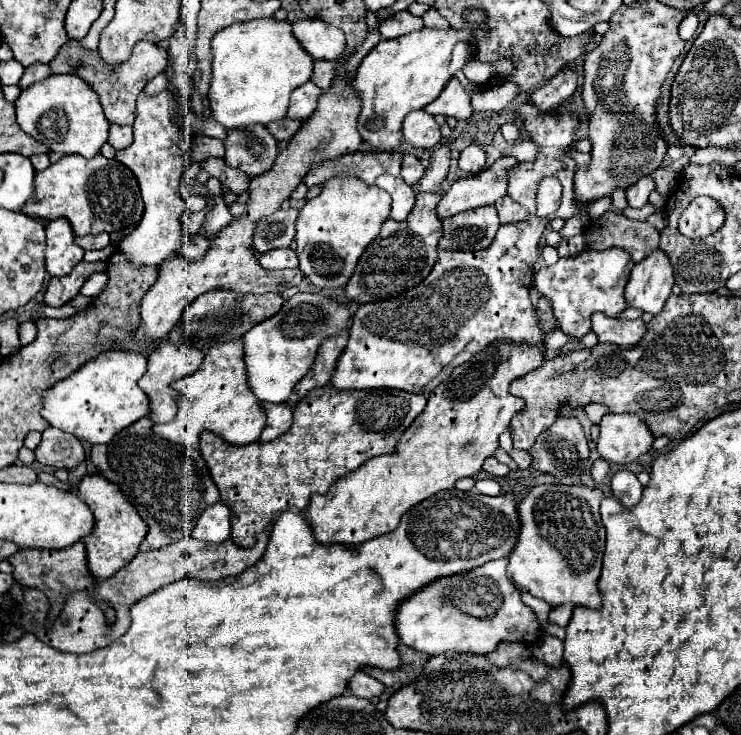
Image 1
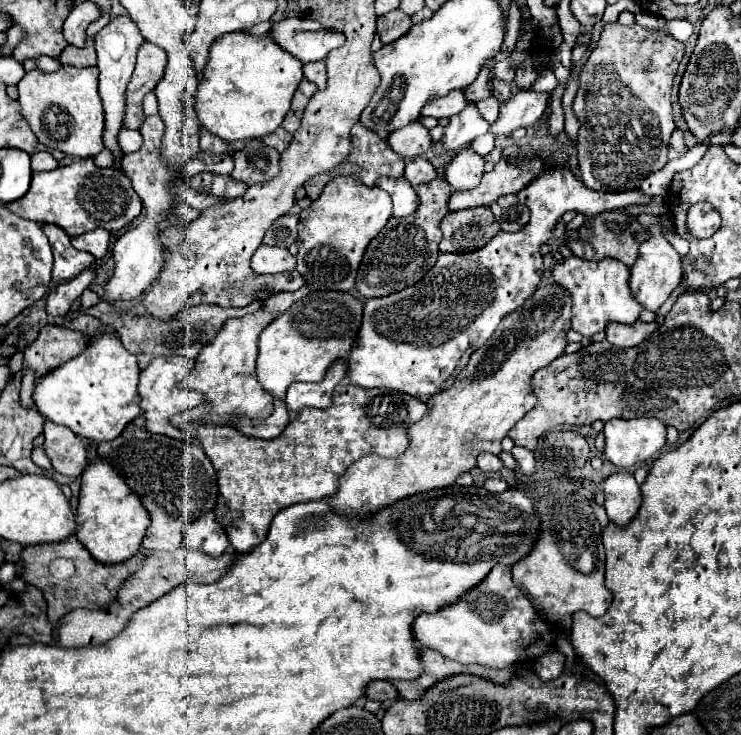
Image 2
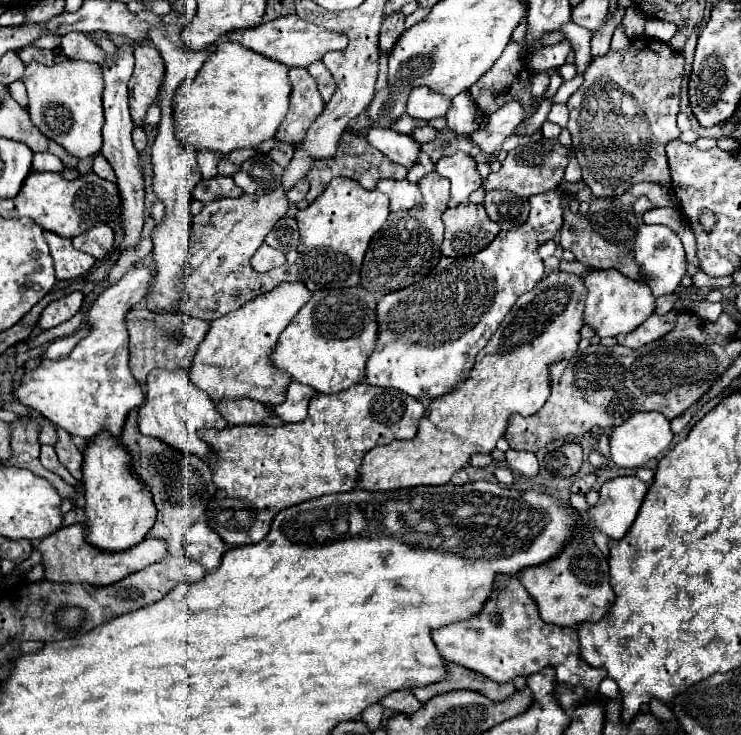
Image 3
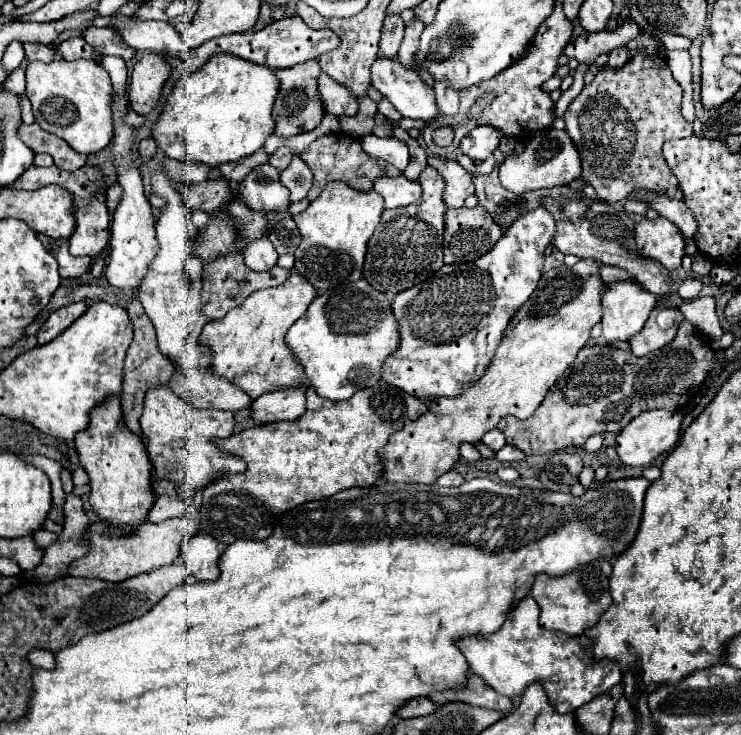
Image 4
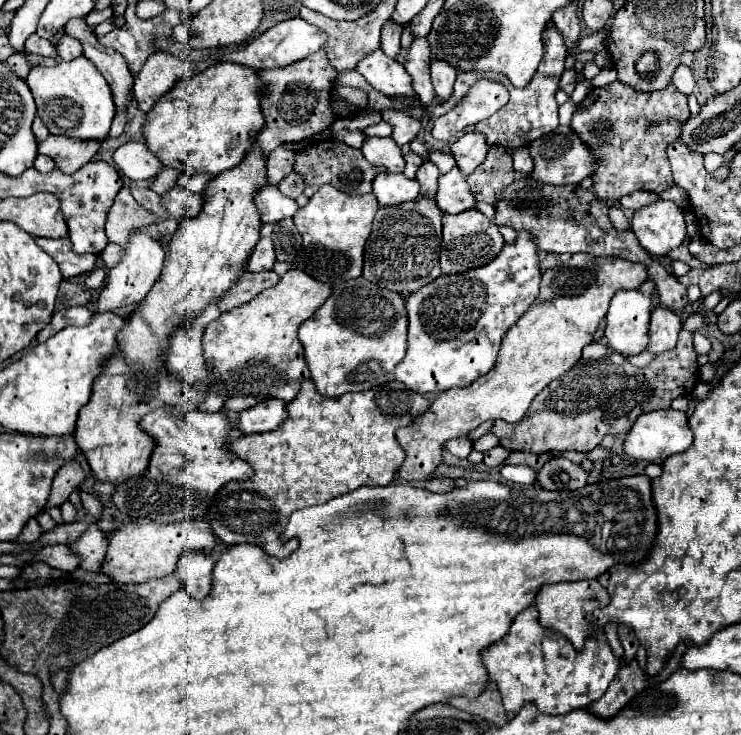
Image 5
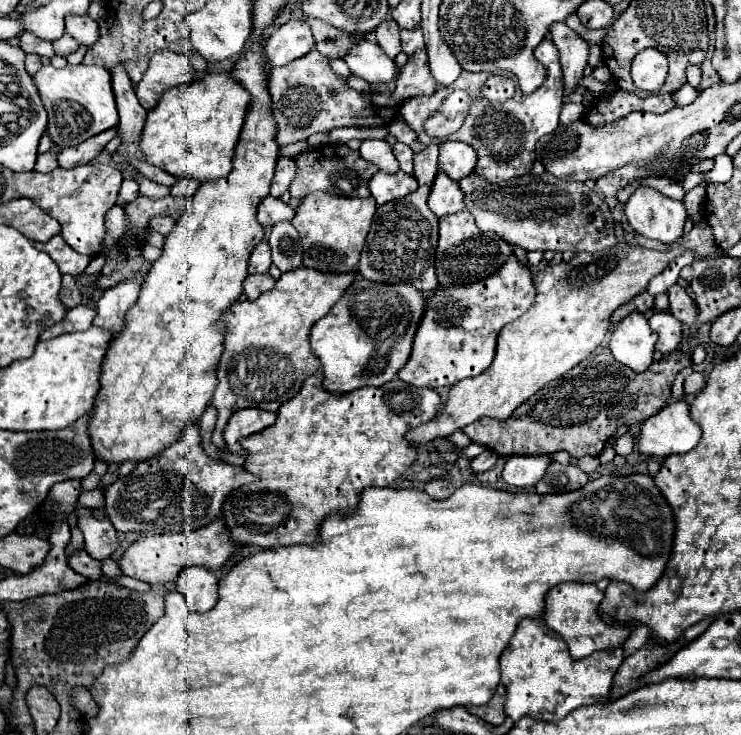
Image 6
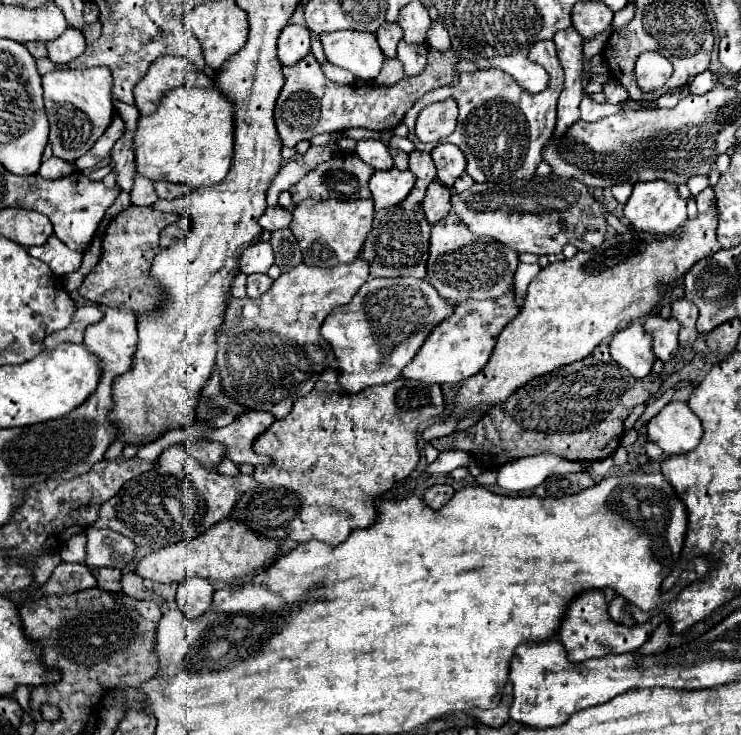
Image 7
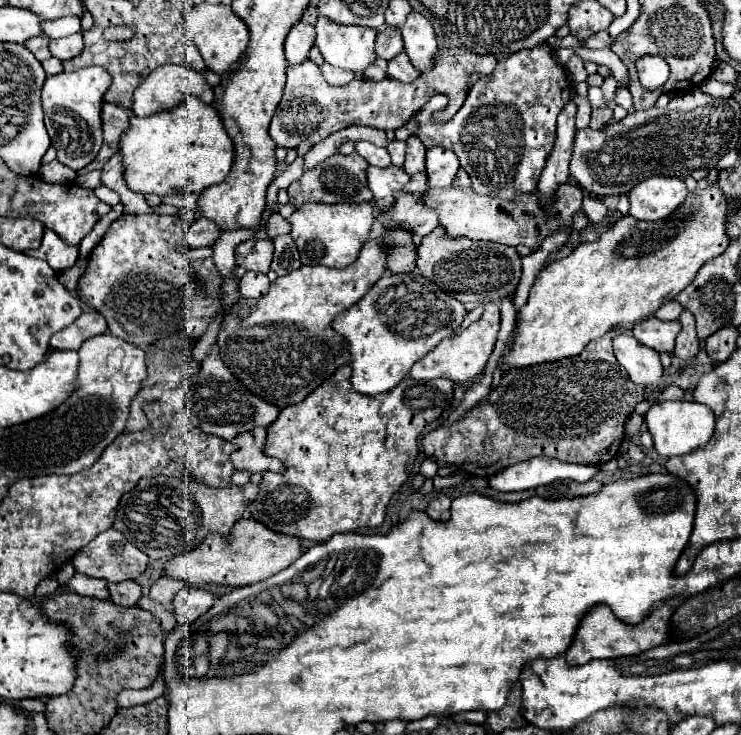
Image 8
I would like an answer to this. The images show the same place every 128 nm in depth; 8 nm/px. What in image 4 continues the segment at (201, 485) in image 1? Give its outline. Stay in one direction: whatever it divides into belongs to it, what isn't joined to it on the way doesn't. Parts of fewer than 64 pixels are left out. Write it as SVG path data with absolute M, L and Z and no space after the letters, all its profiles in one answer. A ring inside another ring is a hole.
M116 298L118 304L124 304L124 308L128 310L130 314L130 320L132 320L132 328L134 328L134 340L128 348L128 354L126 354L126 362L124 362L124 398L122 398L122 414L124 414L124 422L126 426L134 432L134 434L140 434L142 436L142 428L140 428L140 416L142 416L142 404L144 404L144 394L146 390L152 386L152 384L162 384L162 382L168 382L178 366L174 360L170 360L168 356L164 356L160 350L158 350L158 344L156 344L156 334L154 334L154 326L150 322L150 318L146 316L146 312L142 310L142 304L136 300L136 298ZM152 472L152 486L154 486L154 494L158 496L156 498L156 504L152 506L150 514L148 514L148 520L152 524L158 524L158 522L164 522L168 518L176 518L176 516L184 516L186 508L190 506L188 500L182 500L178 496L178 486L174 482L170 482L168 478L158 478L154 472Z

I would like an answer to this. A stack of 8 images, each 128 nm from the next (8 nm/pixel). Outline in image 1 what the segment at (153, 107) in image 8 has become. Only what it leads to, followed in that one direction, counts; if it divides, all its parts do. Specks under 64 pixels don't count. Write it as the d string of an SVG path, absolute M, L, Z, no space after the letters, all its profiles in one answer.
M68 40L58 52L58 56L50 62L52 74L78 74L92 90L98 94L100 104L104 106L104 114L112 124L132 124L136 110L136 96L144 90L144 86L168 66L168 52L152 42L136 42L128 62L122 62L110 68L98 50L88 50L80 46L78 40Z

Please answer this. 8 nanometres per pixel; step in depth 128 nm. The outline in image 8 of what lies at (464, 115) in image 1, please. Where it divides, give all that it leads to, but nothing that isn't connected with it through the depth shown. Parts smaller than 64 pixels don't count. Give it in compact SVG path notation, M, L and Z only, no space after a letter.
M318 18L314 28L316 46L328 64L350 72L364 72L376 62L376 30L332 24L332 20L324 18Z

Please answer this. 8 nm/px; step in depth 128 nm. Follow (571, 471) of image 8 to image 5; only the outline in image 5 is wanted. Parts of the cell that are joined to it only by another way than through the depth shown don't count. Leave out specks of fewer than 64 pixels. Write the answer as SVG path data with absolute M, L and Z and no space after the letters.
M502 466L500 474L508 482L516 482L516 484L530 484L536 480L534 470L528 466Z

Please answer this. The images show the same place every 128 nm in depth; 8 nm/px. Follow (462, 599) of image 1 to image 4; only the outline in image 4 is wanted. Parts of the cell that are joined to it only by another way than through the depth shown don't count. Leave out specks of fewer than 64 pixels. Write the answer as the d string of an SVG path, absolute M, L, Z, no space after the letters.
M528 594L508 612L498 632L488 636L464 636L456 640L456 646L464 654L470 672L482 676L484 682L502 696L518 696L528 684L538 680L544 684L556 712L572 714L582 704L620 682L618 664L612 660L596 662L586 636L568 636L540 628L538 610L536 600Z

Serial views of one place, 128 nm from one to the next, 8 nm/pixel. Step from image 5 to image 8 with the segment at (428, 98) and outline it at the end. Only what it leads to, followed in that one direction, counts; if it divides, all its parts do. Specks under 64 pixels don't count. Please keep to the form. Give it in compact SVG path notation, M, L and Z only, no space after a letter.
M440 48L436 52L436 58L432 60L432 68L420 74L410 84L384 78L380 82L352 80L346 86L330 86L322 78L320 68L312 60L304 60L302 64L288 66L288 82L284 88L282 106L278 106L274 112L270 136L278 146L296 148L302 140L310 140L312 144L316 144L330 136L332 132L354 124L372 126L380 130L396 130L404 126L430 100L434 92L448 94L450 102L460 108L464 96L468 94L470 74L474 72L490 74L494 66L496 66L494 56L476 56L464 48Z

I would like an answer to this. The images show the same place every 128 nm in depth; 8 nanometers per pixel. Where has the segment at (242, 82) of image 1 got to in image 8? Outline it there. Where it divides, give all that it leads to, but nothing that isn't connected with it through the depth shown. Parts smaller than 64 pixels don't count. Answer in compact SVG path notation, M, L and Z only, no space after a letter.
M186 96L172 110L164 110L146 118L134 116L130 120L128 132L124 132L124 136L120 138L120 154L124 156L124 176L128 180L128 188L142 194L154 192L158 196L166 196L172 192L200 194L204 188L220 184L234 164L234 144L226 134L222 118L212 104L202 102L202 98L198 96Z

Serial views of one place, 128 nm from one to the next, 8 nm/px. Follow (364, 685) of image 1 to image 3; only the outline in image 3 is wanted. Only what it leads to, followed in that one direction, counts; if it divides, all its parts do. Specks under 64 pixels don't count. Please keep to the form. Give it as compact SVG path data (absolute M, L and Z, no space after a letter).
M398 690L398 692L390 692L384 696L384 700L380 700L380 704L384 708L392 708L394 712L404 712L404 714L412 714L416 710L422 708L422 702L418 702L410 690Z

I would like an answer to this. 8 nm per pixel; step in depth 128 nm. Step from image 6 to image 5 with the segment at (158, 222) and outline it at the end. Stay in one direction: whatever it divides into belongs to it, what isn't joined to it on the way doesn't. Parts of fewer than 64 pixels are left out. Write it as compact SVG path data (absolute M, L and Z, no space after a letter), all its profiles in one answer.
M124 186L120 188L120 192L114 198L114 204L108 212L106 218L106 236L110 242L120 244L120 240L124 240L124 236L130 233L132 228L136 226L150 226L158 220L156 214L144 210L142 206L136 204L136 200L132 198L130 190Z

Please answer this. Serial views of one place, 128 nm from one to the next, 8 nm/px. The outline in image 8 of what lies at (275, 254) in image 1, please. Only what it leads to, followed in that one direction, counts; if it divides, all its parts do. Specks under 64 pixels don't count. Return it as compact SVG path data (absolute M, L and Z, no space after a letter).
M250 238L242 244L238 244L236 264L246 270L256 270L256 272L266 274L270 270L272 254L274 254L274 244L270 238L264 238L264 240Z

